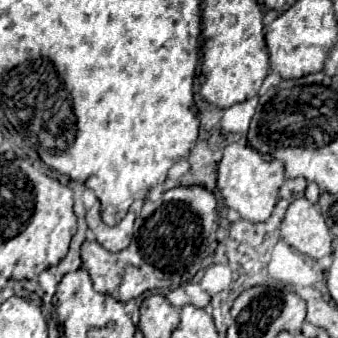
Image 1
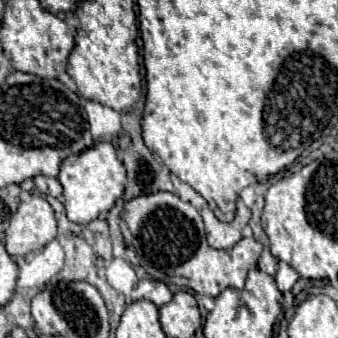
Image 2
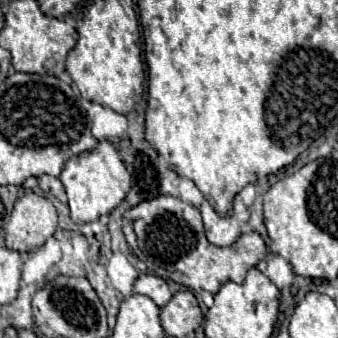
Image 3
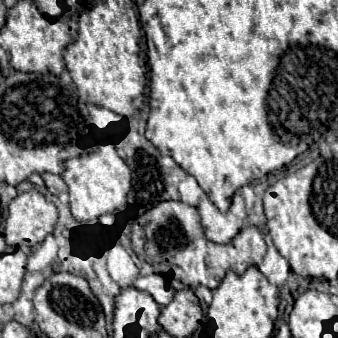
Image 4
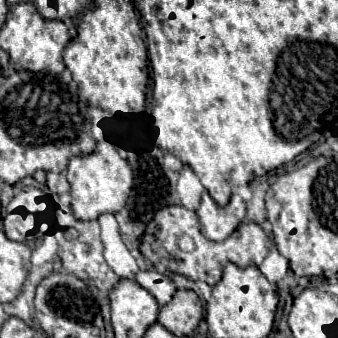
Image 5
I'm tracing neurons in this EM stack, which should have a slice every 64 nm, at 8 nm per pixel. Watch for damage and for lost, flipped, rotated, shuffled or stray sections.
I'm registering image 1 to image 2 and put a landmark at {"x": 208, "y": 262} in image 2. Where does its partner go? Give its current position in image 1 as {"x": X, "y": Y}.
{"x": 129, "y": 262}

